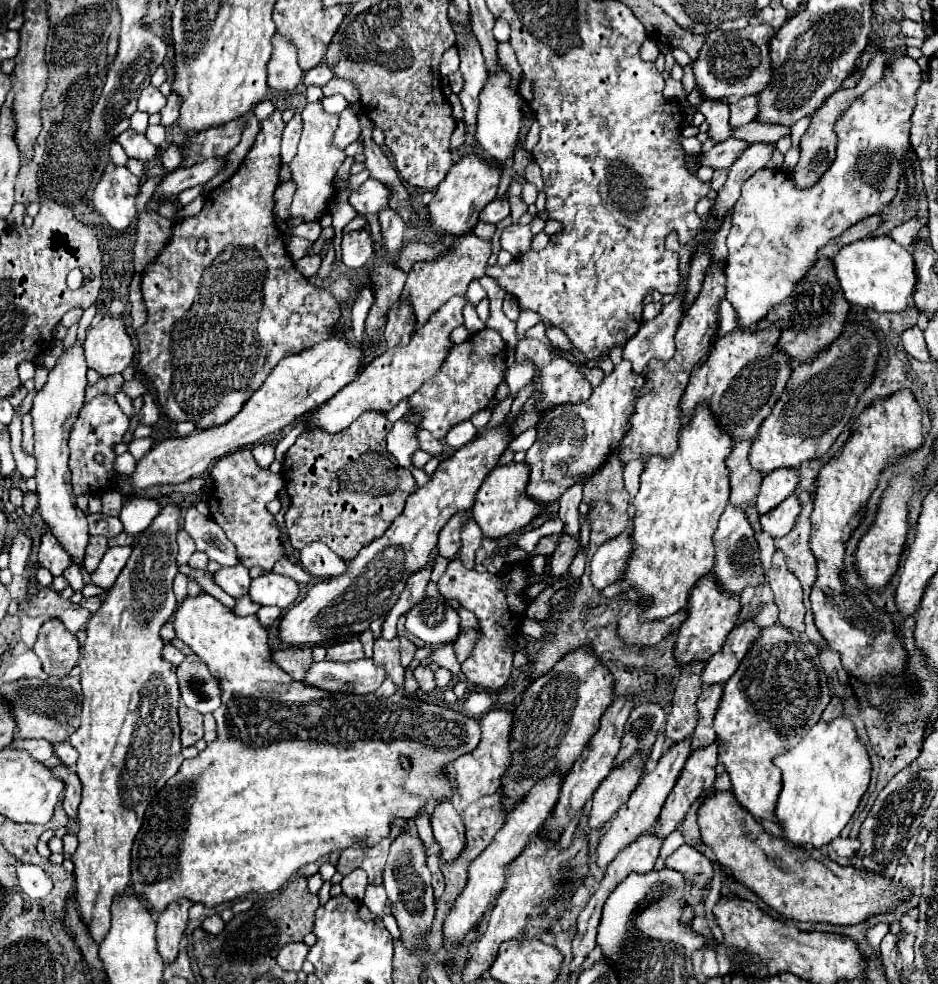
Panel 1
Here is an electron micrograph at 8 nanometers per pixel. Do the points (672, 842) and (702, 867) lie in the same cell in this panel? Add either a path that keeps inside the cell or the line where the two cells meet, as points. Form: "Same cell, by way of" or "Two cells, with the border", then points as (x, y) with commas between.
Two cells, with the border (665, 867), (666, 858), (668, 858), (668, 856), (670, 856), (670, 854), (672, 854), (673, 851), (680, 849), (680, 846), (683, 846), (685, 843)

